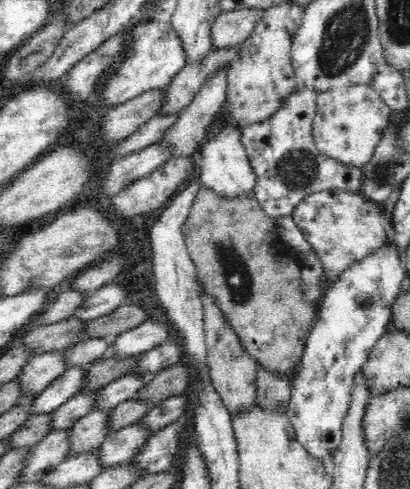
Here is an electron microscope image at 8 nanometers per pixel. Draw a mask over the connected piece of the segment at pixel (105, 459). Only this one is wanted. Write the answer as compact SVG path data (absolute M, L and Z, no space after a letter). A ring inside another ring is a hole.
M140 423L129 425L116 432L107 432L105 441L97 447L101 470L127 465L152 433L153 431L146 429Z

